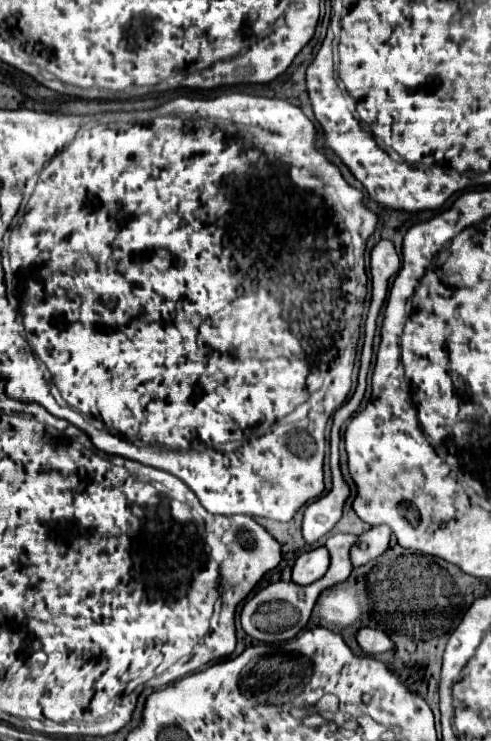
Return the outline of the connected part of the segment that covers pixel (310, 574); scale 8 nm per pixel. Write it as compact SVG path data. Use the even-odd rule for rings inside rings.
M324 546L304 552L292 568L292 582L304 584L304 586L312 584L324 576L324 572L328 570L328 564L330 564L330 556Z

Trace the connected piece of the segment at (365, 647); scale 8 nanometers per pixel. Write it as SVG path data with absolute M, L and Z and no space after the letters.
M360 628L356 634L356 642L366 654L380 654L392 648L392 640L384 632L372 628Z

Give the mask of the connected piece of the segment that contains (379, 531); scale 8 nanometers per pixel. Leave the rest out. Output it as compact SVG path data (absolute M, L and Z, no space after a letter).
M374 526L368 532L360 534L356 544L350 550L352 566L362 566L368 560L374 560L388 548L390 540L390 528L388 526Z

